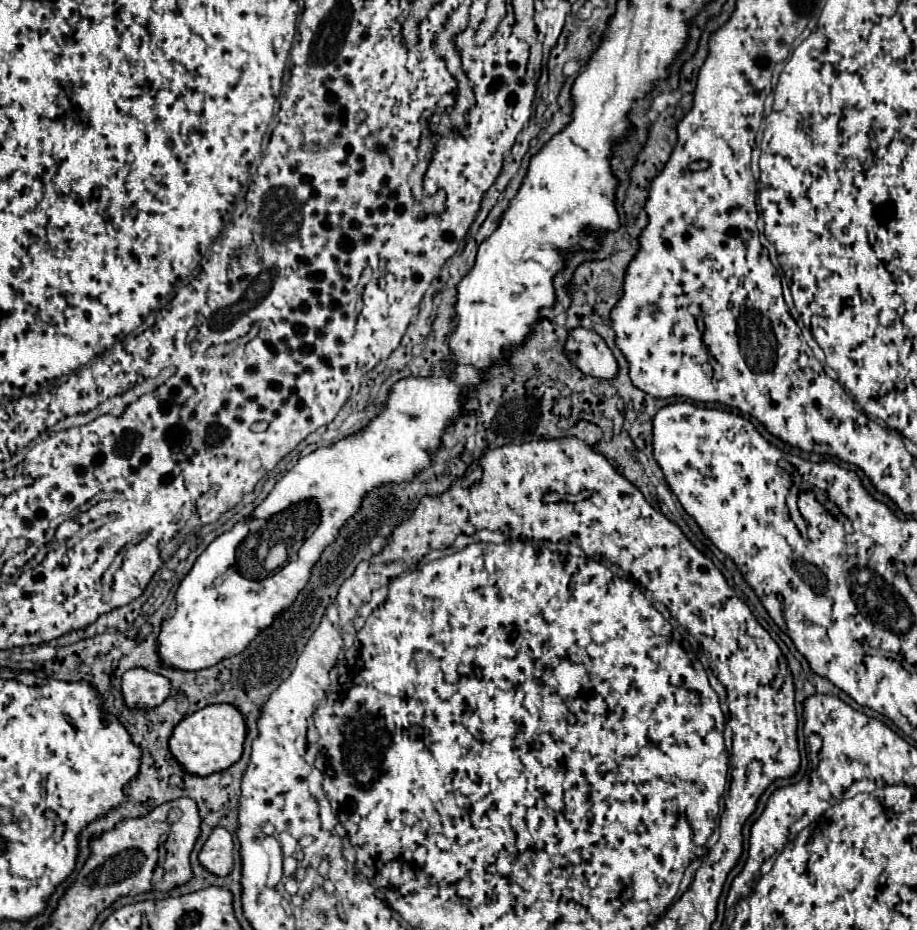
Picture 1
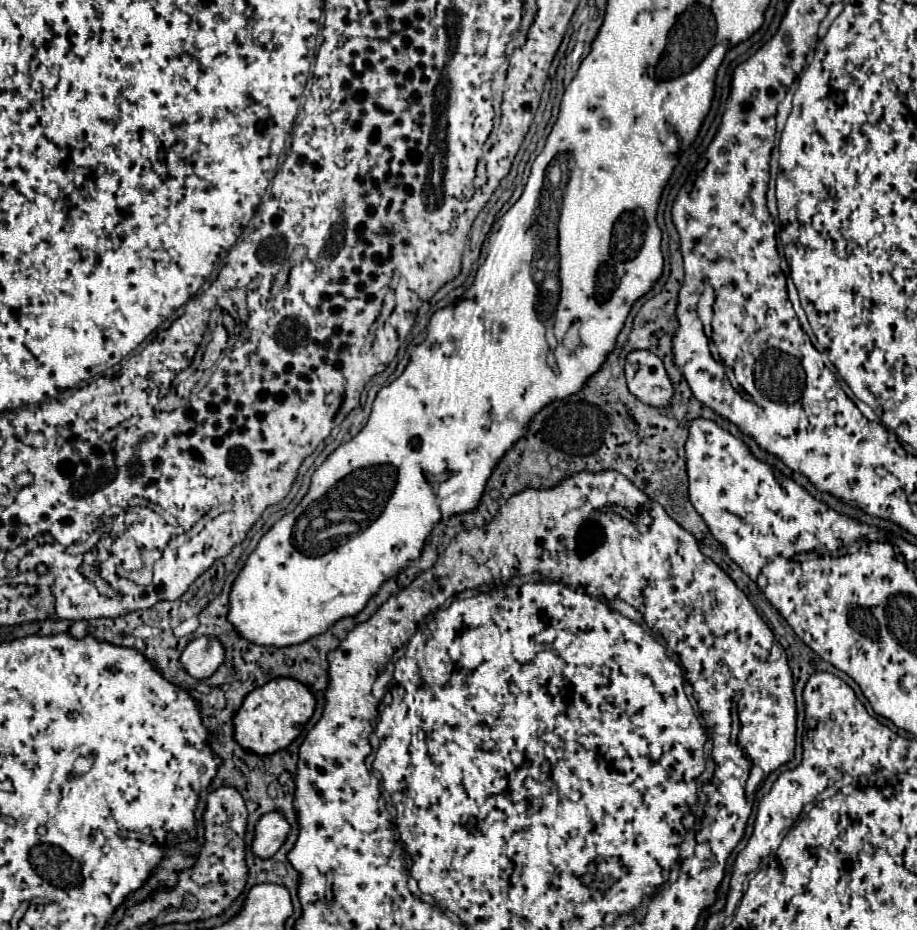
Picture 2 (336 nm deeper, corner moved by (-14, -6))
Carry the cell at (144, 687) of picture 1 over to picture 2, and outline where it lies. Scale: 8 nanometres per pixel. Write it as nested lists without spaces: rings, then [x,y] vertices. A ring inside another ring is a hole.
[[[201,636],[187,644],[181,654],[181,666],[193,678],[209,678],[223,662],[223,646],[217,638]]]

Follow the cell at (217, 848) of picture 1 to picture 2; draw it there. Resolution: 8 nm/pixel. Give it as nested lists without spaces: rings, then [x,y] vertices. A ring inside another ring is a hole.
[[[279,812],[265,814],[255,826],[251,852],[263,860],[271,858],[281,848],[281,844],[285,842],[287,832],[289,832],[289,824]]]

